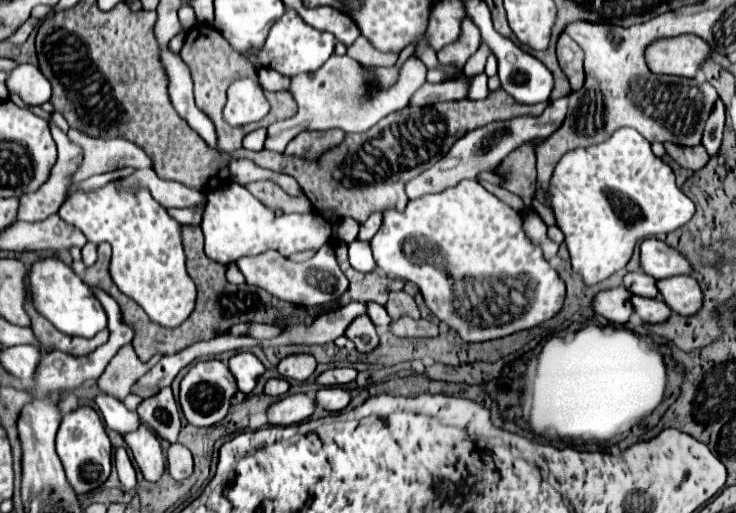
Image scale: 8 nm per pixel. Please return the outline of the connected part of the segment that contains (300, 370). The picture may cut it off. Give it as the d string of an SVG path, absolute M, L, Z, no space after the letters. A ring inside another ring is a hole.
M290 355L278 363L278 373L284 379L306 381L316 371L316 359L312 355Z

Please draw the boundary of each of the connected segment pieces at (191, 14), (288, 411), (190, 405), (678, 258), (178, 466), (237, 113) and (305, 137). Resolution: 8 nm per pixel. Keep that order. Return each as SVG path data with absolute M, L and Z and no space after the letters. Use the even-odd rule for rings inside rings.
M189 5L183 6L178 10L178 18L186 29L191 29L196 23L195 12Z
M288 395L268 409L270 425L298 425L312 417L316 411L316 399L310 395Z
M218 359L200 361L186 373L186 377L180 383L180 405L182 405L182 411L184 411L186 419L192 425L212 427L212 425L220 423L228 415L230 405L232 405L232 397L236 393L238 393L236 379L232 377L226 363L222 363Z
M650 237L642 243L640 263L642 263L642 271L652 275L654 279L668 279L668 277L676 277L676 275L694 273L692 265L680 251L672 249L670 245L666 245L664 241L660 241L656 237Z
M180 443L170 445L170 449L168 449L168 469L170 469L172 479L176 479L176 481L188 479L194 471L192 453Z
M242 79L228 87L228 103L224 107L224 119L230 125L246 125L262 121L270 113L270 105L264 91L256 81Z
M340 129L304 131L288 143L288 149L284 153L304 157L308 161L318 161L326 151L340 145L344 141L344 137L346 137L346 133Z

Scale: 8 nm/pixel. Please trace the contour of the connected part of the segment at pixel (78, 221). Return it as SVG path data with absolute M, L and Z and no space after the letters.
M106 185L94 191L74 191L58 211L60 219L80 229L90 243L110 243L112 245L112 259L116 267L110 267L110 275L118 289L134 299L148 317L164 327L178 327L188 315L194 311L196 301L196 285L186 273L186 257L182 251L182 225L168 215L168 211L148 193L144 187L126 189L122 185Z

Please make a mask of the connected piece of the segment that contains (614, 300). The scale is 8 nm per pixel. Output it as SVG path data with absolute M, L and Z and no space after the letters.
M624 287L602 291L594 299L594 311L604 315L612 323L626 323L634 313L630 299L632 293Z

